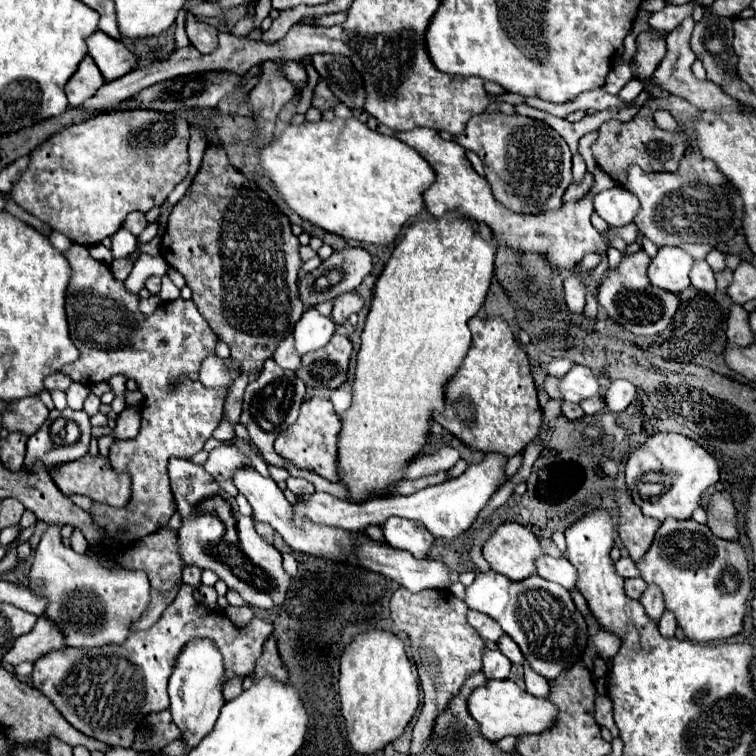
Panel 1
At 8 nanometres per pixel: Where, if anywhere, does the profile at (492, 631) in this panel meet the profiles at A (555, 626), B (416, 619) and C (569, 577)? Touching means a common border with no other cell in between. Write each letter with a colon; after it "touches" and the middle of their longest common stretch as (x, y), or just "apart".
A: touches (491, 617)
B: touches (473, 626)
C: apart

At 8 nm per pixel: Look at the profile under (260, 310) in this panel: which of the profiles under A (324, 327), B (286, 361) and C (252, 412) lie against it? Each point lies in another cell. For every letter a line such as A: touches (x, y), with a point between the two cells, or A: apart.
A: touches (297, 321)
B: touches (279, 341)
C: touches (260, 369)

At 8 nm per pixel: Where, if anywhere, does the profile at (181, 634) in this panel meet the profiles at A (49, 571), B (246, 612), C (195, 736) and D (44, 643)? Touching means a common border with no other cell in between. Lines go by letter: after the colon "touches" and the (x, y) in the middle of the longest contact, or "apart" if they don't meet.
A: touches (100, 646)
B: touches (234, 623)
C: touches (181, 650)
D: touches (50, 651)

